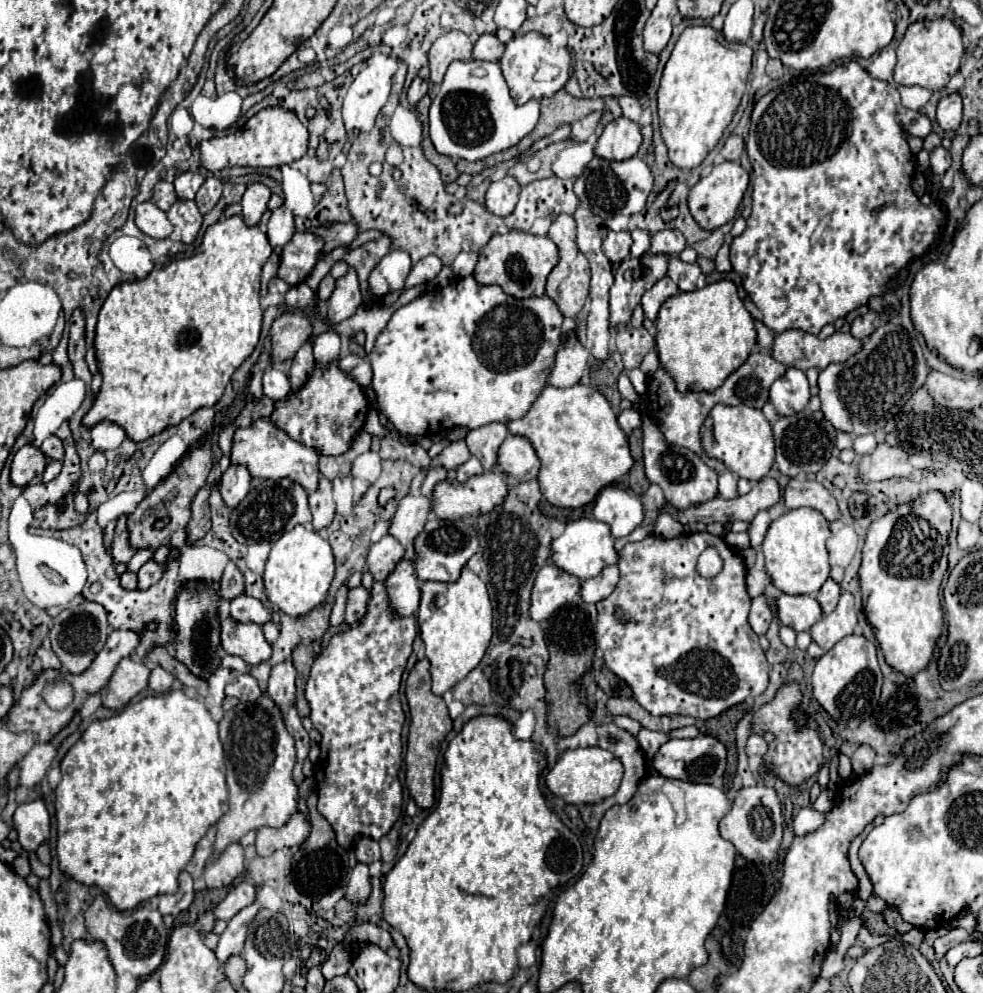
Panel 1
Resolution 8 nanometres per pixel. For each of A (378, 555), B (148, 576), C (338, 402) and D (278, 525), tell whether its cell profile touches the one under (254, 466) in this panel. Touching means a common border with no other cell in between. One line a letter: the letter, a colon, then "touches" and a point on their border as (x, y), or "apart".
A: apart
B: apart
C: touches (292, 437)
D: touches (290, 479)

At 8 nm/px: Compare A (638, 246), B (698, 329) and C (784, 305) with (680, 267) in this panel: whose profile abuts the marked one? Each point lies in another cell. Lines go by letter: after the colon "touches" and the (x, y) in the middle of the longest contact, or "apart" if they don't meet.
A: apart
B: touches (688, 291)
C: apart

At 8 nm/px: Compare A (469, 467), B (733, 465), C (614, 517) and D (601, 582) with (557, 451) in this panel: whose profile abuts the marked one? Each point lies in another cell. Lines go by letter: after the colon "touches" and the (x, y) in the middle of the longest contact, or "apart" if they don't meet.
A: apart
B: apart
C: touches (602, 489)
D: apart

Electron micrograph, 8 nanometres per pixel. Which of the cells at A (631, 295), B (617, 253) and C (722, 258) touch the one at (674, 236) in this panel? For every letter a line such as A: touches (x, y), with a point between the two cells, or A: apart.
A: touches (659, 254)
B: apart
C: apart

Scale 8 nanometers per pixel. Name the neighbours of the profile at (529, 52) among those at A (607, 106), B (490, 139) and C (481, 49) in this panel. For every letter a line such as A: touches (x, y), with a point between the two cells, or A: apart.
A: touches (552, 95)
B: touches (509, 89)
C: touches (502, 53)

